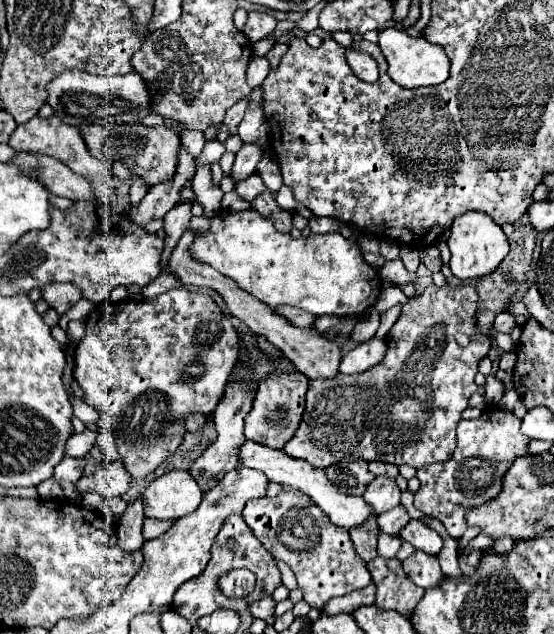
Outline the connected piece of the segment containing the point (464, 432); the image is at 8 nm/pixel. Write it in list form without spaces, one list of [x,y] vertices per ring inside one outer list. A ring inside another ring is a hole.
[[[486,407],[486,419],[478,417],[472,421],[460,421],[458,425],[458,447],[450,461],[432,463],[418,467],[416,477],[420,479],[420,489],[414,493],[414,507],[424,511],[428,517],[438,519],[454,539],[460,539],[466,531],[466,513],[472,507],[484,505],[500,493],[504,475],[518,455],[528,455],[530,439],[520,433],[520,423],[514,413],[496,407],[490,411]],[[464,499],[468,499],[468,509],[464,509]]]

